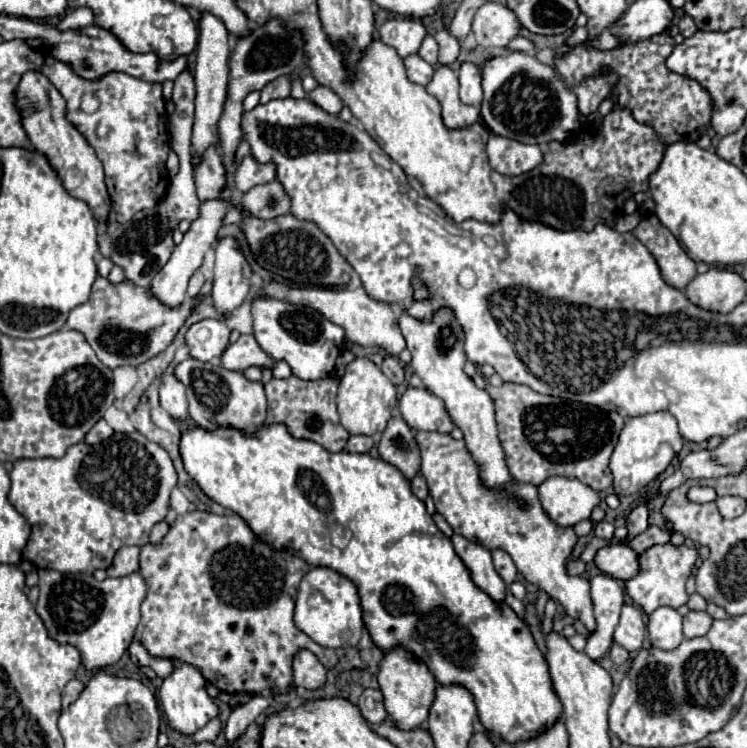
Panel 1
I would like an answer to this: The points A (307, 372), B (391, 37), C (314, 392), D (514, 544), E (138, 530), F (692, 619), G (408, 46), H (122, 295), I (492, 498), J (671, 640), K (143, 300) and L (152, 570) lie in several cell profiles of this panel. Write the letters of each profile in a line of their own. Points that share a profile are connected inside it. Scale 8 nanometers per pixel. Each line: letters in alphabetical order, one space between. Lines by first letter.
A
B G
C
D I
E
F
H K
J
L

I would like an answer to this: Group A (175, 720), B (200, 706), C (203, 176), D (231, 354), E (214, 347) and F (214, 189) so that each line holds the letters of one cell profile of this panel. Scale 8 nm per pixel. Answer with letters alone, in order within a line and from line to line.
A B
C F
D
E

